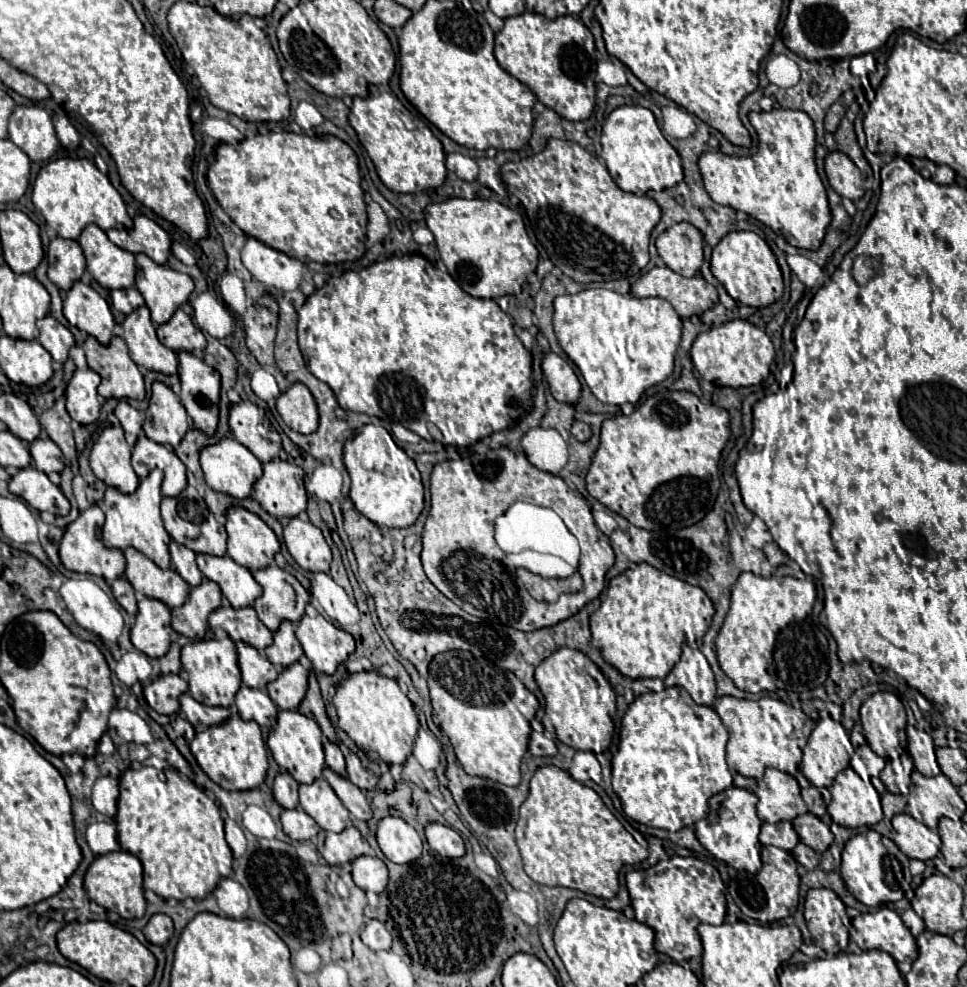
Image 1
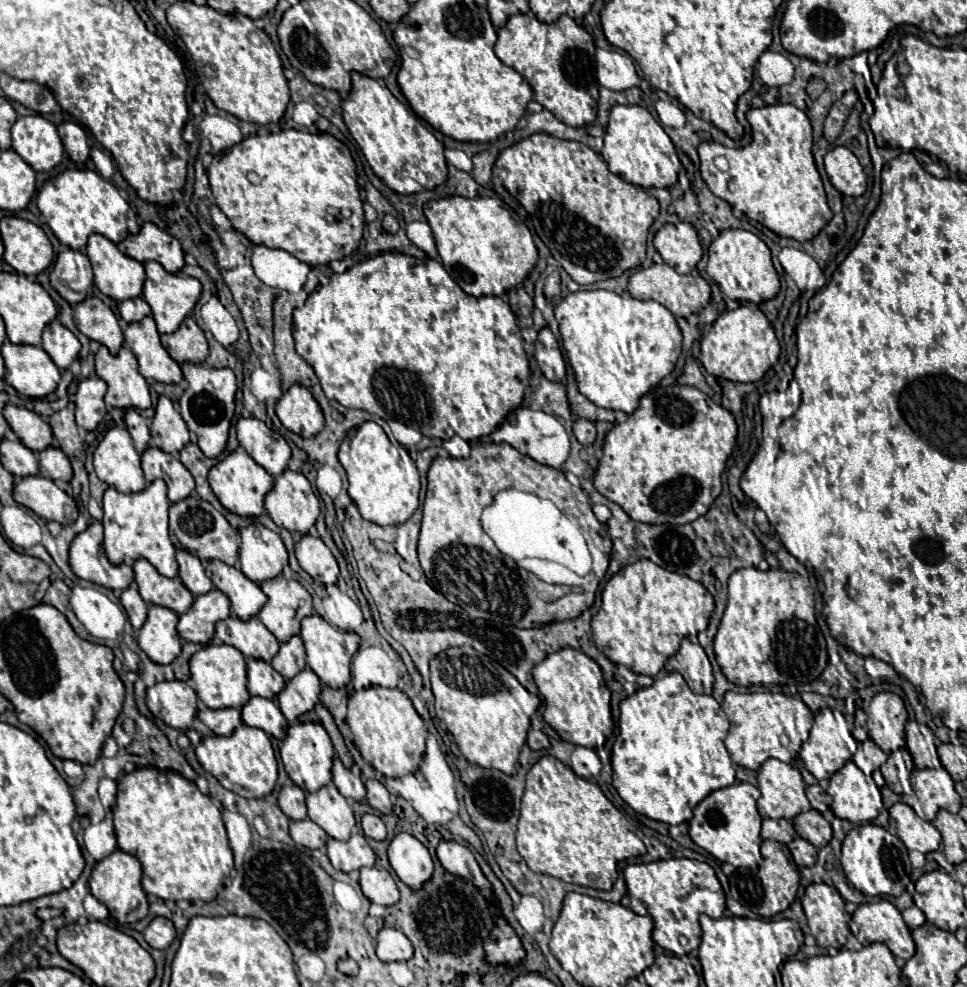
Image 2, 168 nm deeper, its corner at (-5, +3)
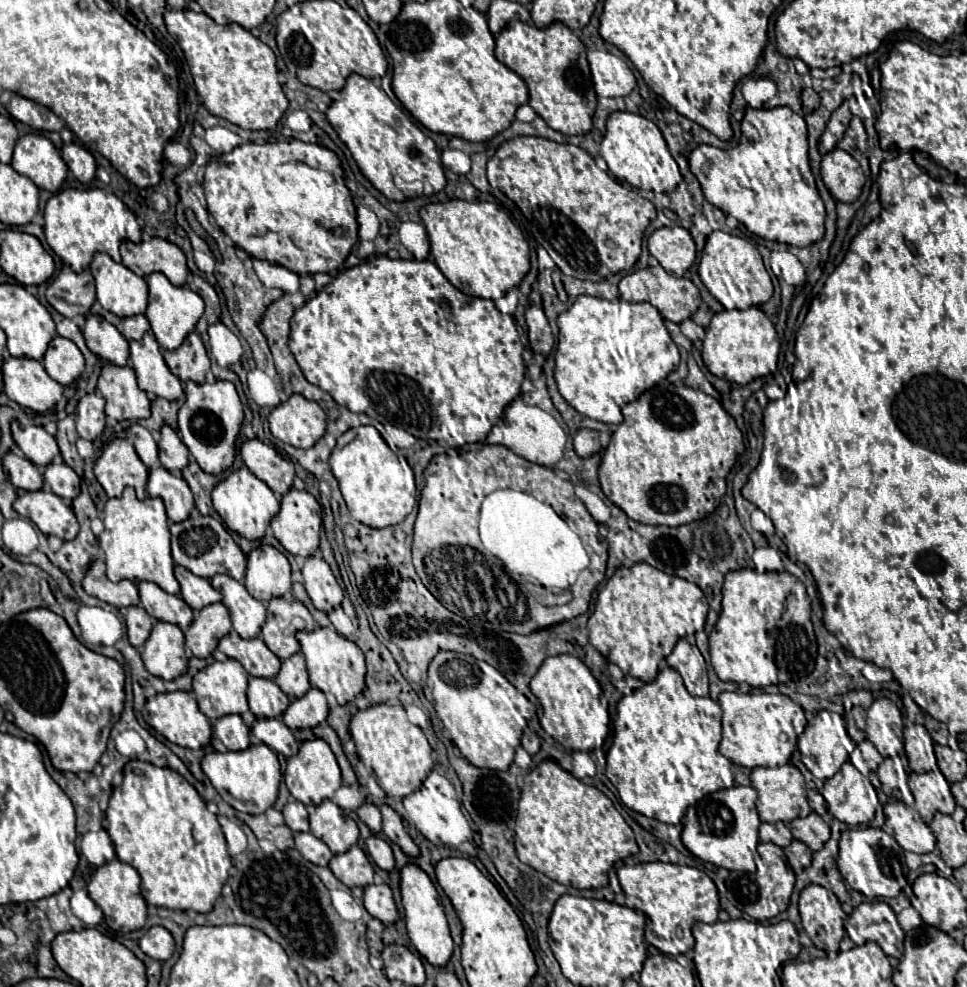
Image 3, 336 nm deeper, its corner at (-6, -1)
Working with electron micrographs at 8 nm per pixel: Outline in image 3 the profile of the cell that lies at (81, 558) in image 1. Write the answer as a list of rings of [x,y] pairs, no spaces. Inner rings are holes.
[[[92,560],[92,564],[88,566],[88,572],[84,574],[82,586],[90,596],[96,596],[102,602],[108,602],[116,608],[126,608],[132,604],[138,604],[138,588],[132,580],[120,580],[120,582],[112,582],[108,580],[106,572],[104,572],[104,562],[102,560]]]

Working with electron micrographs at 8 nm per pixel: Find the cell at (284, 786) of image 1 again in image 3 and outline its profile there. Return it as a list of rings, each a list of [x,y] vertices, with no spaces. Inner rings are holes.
[[[290,800],[284,810],[284,822],[288,828],[292,828],[292,832],[308,832],[308,810],[304,804],[300,804],[298,800]]]

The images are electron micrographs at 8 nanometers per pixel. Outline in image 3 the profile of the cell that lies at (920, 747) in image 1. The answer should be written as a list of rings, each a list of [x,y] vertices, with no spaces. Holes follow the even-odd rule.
[[[908,724],[904,728],[904,748],[912,772],[938,769],[934,745],[934,740],[922,724]]]

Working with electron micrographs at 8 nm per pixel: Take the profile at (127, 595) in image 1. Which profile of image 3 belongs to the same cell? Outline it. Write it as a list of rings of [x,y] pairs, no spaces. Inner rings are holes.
[[[128,606],[124,610],[124,618],[126,618],[126,630],[128,630],[130,644],[140,648],[146,642],[146,638],[150,636],[154,618],[148,616],[148,612],[144,612],[142,606]]]

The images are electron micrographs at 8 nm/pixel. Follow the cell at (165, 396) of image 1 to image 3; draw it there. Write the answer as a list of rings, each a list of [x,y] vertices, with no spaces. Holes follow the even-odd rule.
[[[164,424],[160,430],[158,450],[160,450],[160,464],[170,472],[180,472],[188,464],[188,448],[180,440],[178,432],[168,424]]]

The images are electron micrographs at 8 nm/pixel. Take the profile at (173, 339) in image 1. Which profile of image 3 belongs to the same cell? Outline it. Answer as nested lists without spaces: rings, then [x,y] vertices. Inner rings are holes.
[[[190,332],[176,350],[164,350],[164,360],[172,374],[182,382],[194,380],[200,384],[210,370],[210,358],[206,354],[202,338],[196,332]]]

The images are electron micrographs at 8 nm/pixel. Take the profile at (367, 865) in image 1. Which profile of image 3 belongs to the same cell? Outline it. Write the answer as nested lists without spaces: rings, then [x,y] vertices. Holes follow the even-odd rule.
[[[388,884],[364,886],[364,906],[370,916],[378,918],[382,924],[394,924],[398,918],[396,902]]]

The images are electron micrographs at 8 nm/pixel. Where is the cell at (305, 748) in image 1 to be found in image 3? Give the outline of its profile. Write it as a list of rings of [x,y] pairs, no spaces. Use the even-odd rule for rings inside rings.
[[[320,738],[300,742],[298,754],[288,758],[288,766],[286,766],[286,772],[284,772],[284,782],[290,790],[290,794],[306,806],[316,806],[324,798],[332,798],[334,792],[340,788],[340,768],[338,768],[334,752]]]

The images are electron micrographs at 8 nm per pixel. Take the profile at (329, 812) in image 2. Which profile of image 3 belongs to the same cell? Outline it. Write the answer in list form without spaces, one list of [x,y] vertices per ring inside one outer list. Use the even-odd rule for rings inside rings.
[[[332,800],[314,806],[310,814],[310,832],[326,842],[334,854],[346,852],[360,836],[356,822]]]

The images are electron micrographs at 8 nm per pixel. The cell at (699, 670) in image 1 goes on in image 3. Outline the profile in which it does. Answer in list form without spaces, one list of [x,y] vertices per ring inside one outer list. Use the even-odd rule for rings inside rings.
[[[680,640],[666,660],[670,668],[678,670],[692,696],[708,696],[706,662],[696,646],[688,644],[686,640]]]

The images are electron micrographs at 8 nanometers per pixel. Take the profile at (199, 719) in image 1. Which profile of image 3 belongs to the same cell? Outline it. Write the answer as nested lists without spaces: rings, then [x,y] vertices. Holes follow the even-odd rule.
[[[238,714],[218,718],[216,722],[212,722],[212,730],[228,750],[244,750],[250,746],[250,728]]]

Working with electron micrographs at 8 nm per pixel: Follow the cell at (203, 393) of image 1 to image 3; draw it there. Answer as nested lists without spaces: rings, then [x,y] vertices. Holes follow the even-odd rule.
[[[216,380],[214,384],[186,382],[186,400],[178,412],[178,430],[182,442],[188,446],[200,468],[208,474],[220,474],[234,462],[234,442],[244,418],[242,402],[236,386],[228,380]]]

